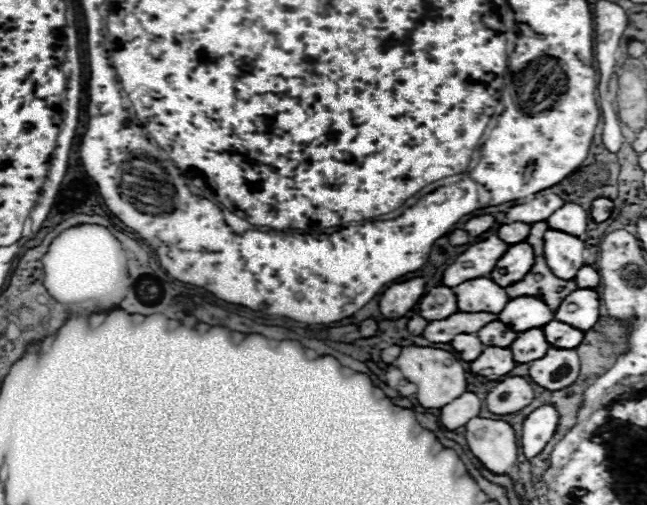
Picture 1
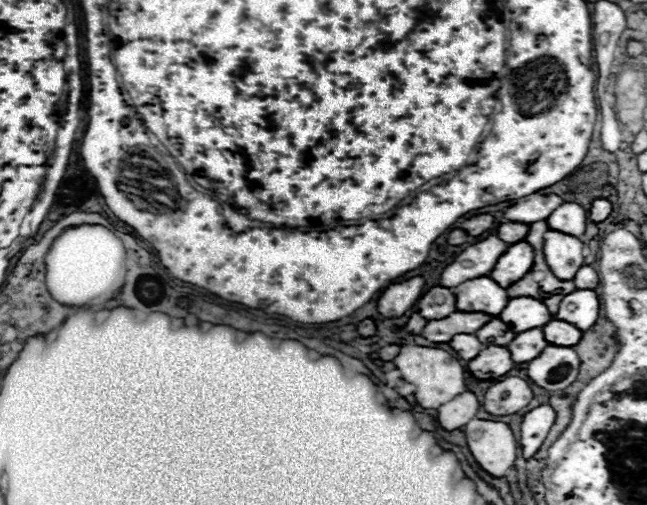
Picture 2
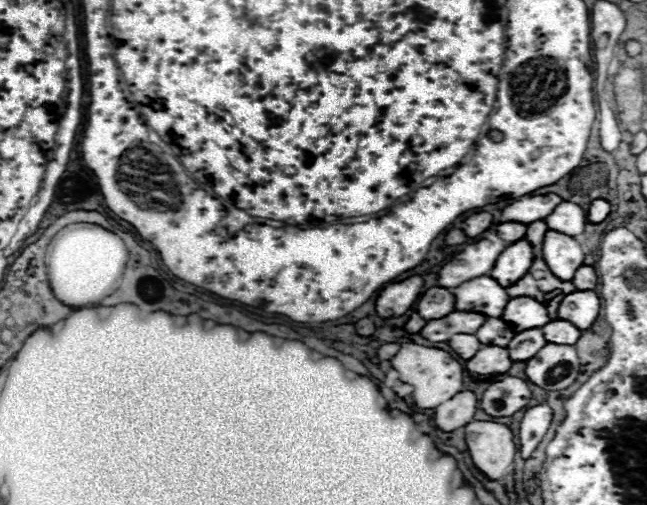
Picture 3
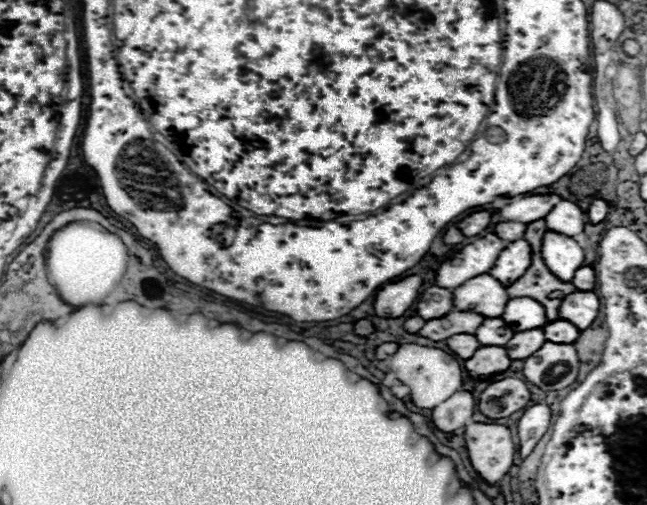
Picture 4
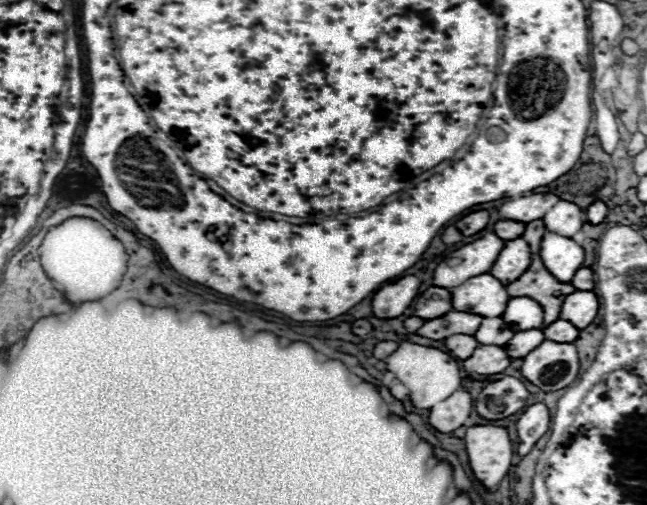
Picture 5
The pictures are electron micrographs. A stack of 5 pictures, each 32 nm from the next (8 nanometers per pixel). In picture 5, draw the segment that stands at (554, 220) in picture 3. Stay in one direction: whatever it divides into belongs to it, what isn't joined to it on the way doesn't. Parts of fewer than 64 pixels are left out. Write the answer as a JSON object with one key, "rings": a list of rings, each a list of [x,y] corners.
{"rings":[[[560,200],[560,204],[554,204],[542,220],[548,232],[556,232],[560,236],[570,238],[582,228],[582,224],[586,222],[586,216],[584,216],[584,210],[580,210],[576,204]]]}

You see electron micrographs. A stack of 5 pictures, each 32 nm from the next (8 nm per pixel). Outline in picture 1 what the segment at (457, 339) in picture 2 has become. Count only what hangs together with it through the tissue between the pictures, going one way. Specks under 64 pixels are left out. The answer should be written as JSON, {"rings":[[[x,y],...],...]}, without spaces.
{"rings":[[[458,334],[450,344],[460,354],[460,358],[466,362],[472,362],[486,348],[474,334]]]}

